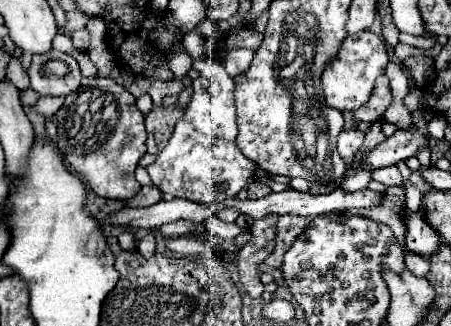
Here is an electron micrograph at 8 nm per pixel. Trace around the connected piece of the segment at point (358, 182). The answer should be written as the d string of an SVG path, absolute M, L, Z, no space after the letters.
M350 170L346 172L346 180L342 182L340 188L344 188L346 192L354 192L354 190L364 190L368 188L370 182L370 172L358 172L358 170Z

